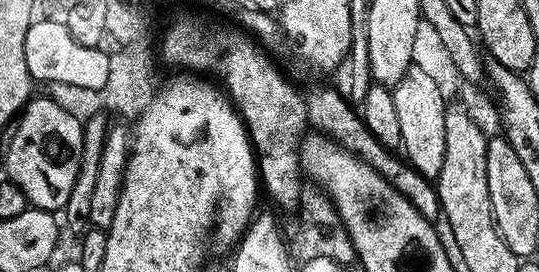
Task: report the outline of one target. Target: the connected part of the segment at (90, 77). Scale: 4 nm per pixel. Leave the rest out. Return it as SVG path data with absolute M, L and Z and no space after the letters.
M42 21L28 27L23 46L27 71L35 82L62 81L100 93L110 73L110 53L102 47L84 47L62 22Z

